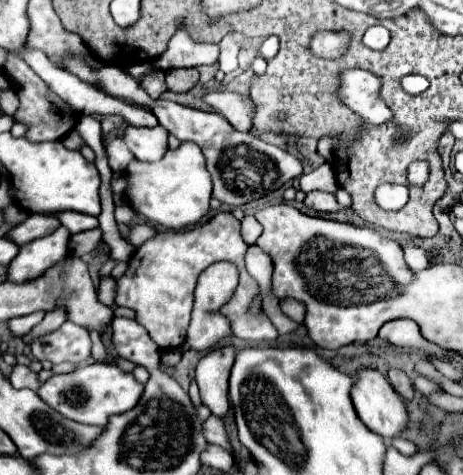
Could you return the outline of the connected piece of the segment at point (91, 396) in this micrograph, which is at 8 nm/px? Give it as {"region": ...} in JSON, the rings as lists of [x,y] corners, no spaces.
{"region":[[[92,363],[92,365],[82,365],[66,375],[52,375],[46,383],[42,383],[38,395],[44,399],[44,403],[48,403],[52,409],[60,411],[68,419],[86,425],[104,427],[110,415],[130,411],[138,403],[142,391],[144,385],[138,383],[132,373],[122,371],[118,365]]]}

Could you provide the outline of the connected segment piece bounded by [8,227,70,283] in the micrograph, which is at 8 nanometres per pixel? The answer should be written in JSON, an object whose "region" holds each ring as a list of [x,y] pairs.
{"region":[[[60,227],[46,237],[22,245],[20,255],[16,255],[16,259],[12,259],[12,263],[8,265],[8,281],[30,281],[48,267],[52,267],[56,261],[66,259],[68,239],[70,231],[66,227]]]}

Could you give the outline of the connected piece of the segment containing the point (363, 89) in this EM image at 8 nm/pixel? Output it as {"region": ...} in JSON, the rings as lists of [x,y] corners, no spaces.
{"region":[[[348,69],[340,75],[340,99],[364,119],[360,129],[392,119],[392,111],[380,99],[380,87],[382,79],[364,69]]]}

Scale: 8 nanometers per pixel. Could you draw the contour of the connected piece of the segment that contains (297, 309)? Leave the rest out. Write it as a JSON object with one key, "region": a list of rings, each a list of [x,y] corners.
{"region":[[[282,299],[282,301],[280,301],[280,307],[282,307],[282,311],[284,311],[290,319],[294,319],[294,321],[298,321],[298,323],[304,321],[306,307],[304,307],[300,301],[296,301],[296,299]]]}

